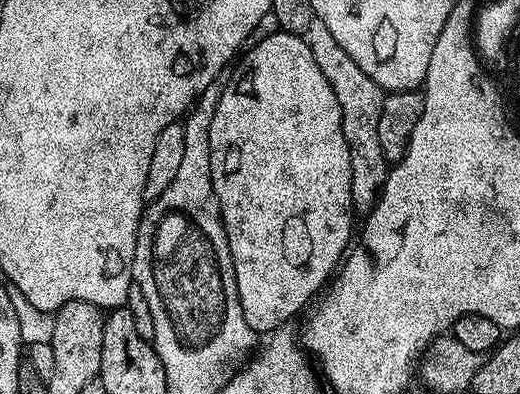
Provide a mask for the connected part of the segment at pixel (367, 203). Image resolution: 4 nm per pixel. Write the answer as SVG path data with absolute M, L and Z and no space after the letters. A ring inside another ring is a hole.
M315 18L312 25L308 25L304 38L308 49L312 49L312 57L316 57L320 73L324 73L336 93L336 101L340 101L344 141L348 141L350 150L352 201L359 212L369 212L378 202L388 170L386 158L380 149L380 137L376 133L384 92L380 85L376 85L376 81L372 81L372 77L368 77L368 73L364 73L364 69L360 69L360 65L356 65L356 61L352 61L352 57L348 57L348 53L344 53L336 37L328 33L328 25L324 25L324 21Z

